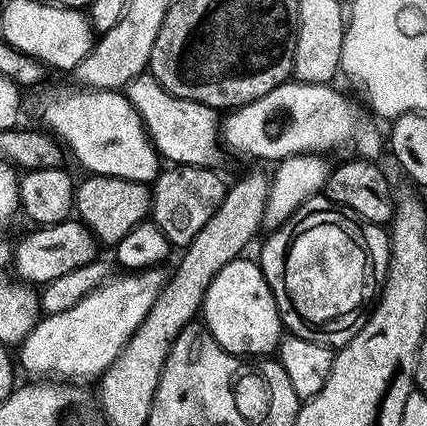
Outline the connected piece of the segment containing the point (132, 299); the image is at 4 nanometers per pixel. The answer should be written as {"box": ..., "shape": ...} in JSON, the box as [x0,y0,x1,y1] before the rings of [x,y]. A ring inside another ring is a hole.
{"box":[18,268,166,380],"shape":[[[153,268],[151,270],[141,270],[135,276],[124,276],[128,278],[116,278],[105,281],[103,285],[97,287],[96,290],[90,293],[80,302],[74,304],[68,311],[58,312],[57,314],[47,315],[46,320],[37,322],[33,328],[32,333],[24,339],[22,345],[19,347],[20,358],[18,354],[18,362],[25,366],[26,369],[32,370],[36,366],[36,346],[41,346],[42,349],[48,350],[48,354],[44,354],[40,358],[40,362],[44,366],[48,366],[48,370],[60,380],[68,380],[64,378],[94,378],[99,379],[101,374],[107,369],[120,353],[123,352],[124,345],[135,334],[135,330],[139,328],[143,320],[146,319],[147,314],[154,307],[155,300],[159,297],[161,290],[163,290],[166,283],[165,271],[160,268]],[[75,318],[88,318],[88,322],[92,325],[92,331],[89,334],[84,334],[79,338],[76,335],[76,330],[70,323]]]}

